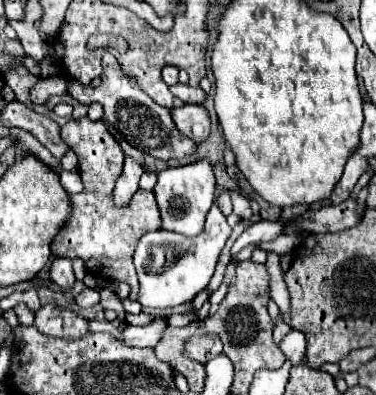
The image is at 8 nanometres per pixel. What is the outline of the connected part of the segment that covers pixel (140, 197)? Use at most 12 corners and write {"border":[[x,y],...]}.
{"border":[[103,121],[61,137],[85,191],[51,243],[97,279],[129,283],[135,245],[161,229],[153,191],[115,205],[125,155]]}

